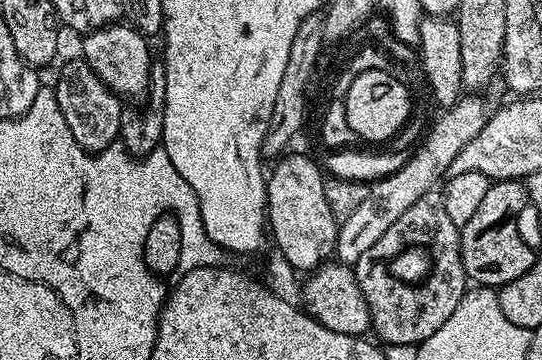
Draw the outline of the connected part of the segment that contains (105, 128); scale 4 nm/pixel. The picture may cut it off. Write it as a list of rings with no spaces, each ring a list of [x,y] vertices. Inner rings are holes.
[[[76,59],[62,66],[53,93],[59,102],[59,110],[63,110],[67,130],[75,134],[75,142],[79,142],[85,152],[101,152],[121,135],[123,100],[101,81],[99,74],[95,74],[95,70],[91,70],[84,59]]]

